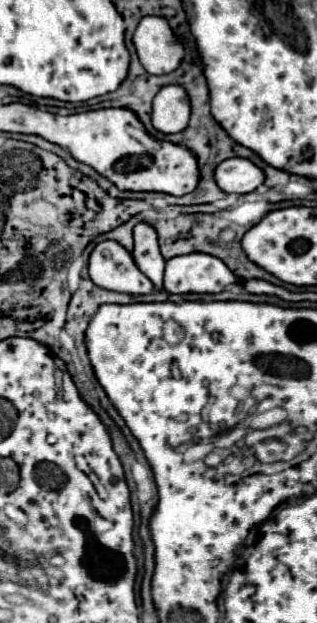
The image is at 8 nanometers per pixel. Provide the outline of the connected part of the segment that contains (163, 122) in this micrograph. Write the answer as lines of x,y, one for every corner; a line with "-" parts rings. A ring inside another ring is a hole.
165,85
153,99
151,123
159,133
171,135
189,123
189,97
179,85

